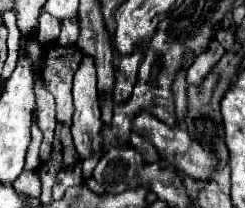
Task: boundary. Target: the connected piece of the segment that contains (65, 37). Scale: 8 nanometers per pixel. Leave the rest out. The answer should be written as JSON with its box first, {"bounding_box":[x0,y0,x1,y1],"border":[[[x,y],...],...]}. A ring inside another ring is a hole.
{"bounding_box":[58,19,78,45],"border":[[[78,19],[76,21],[62,21],[62,33],[58,37],[60,45],[74,45],[78,39]]]}

